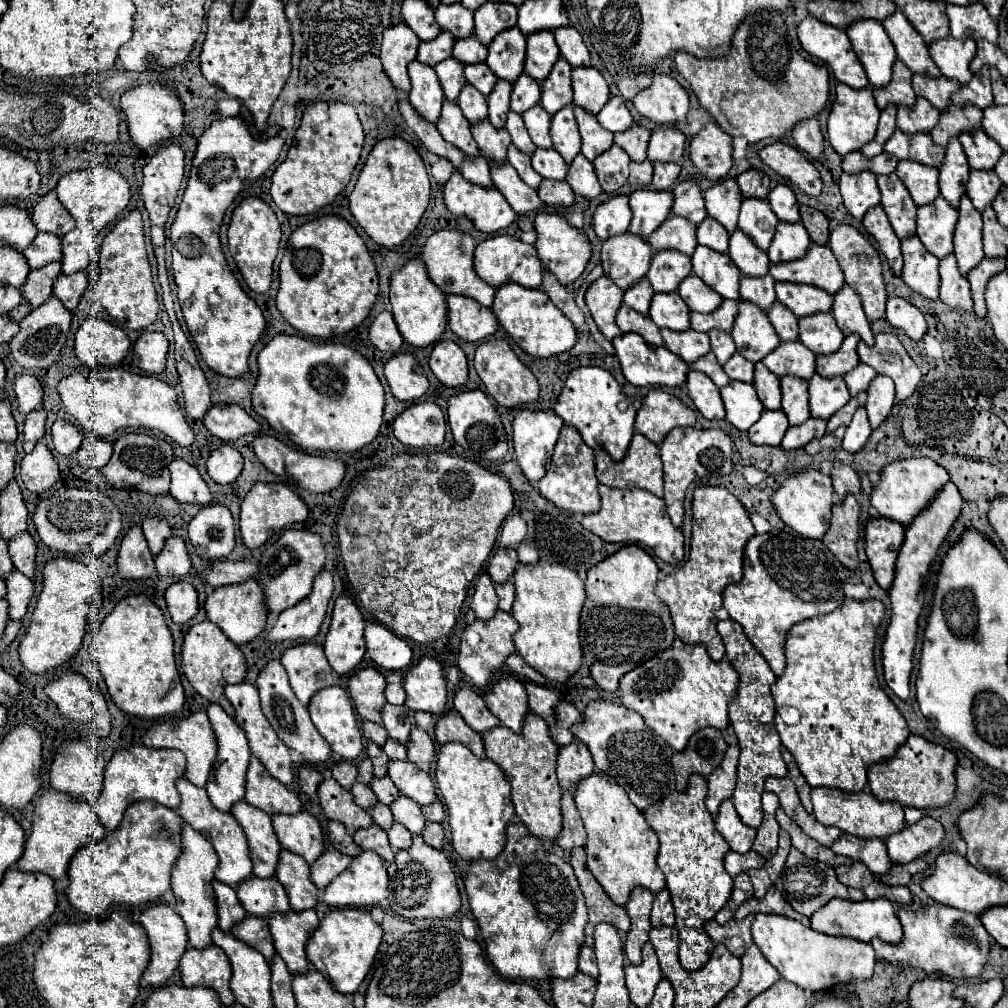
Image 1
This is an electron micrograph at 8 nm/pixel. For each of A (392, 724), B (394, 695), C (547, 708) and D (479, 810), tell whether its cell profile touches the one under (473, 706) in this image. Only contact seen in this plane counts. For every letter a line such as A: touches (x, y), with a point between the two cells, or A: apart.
A: apart
B: apart
C: apart
D: apart

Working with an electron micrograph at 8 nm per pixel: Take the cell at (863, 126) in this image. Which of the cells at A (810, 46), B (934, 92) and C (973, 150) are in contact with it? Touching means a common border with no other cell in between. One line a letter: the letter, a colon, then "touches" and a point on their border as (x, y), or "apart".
A: touches (853, 87)
B: apart
C: apart

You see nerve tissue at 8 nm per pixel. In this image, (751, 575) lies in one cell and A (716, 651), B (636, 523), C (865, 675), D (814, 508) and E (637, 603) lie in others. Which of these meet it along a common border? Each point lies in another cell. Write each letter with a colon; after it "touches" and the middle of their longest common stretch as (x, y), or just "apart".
A: touches (742, 570)
B: apart
C: touches (796, 624)
D: touches (806, 537)
E: apart

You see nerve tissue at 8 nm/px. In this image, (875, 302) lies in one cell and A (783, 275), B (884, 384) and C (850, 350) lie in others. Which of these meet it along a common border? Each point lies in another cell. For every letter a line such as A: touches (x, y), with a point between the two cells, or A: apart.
A: touches (838, 263)
B: apart
C: apart

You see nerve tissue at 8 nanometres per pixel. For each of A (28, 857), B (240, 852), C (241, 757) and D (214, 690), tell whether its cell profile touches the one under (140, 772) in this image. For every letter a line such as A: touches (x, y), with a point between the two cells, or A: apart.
A: touches (99, 820)
B: touches (178, 792)
C: apart
D: apart

